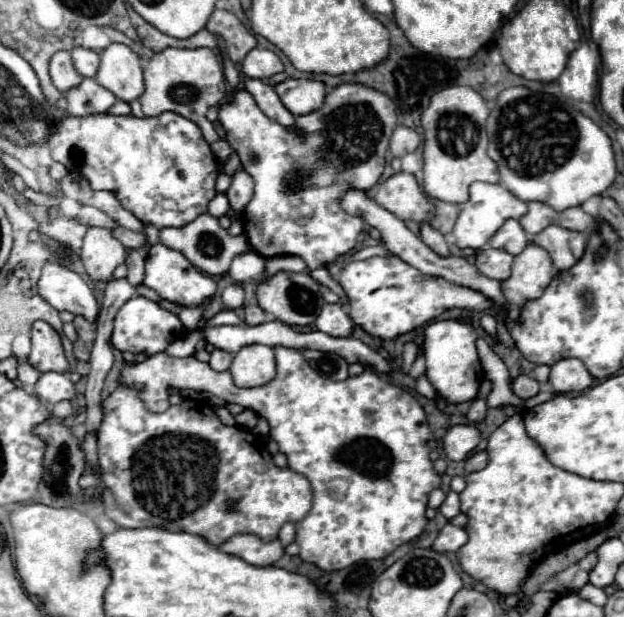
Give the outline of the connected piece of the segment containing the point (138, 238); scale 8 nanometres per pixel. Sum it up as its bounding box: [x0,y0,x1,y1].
[111,226,147,248]

